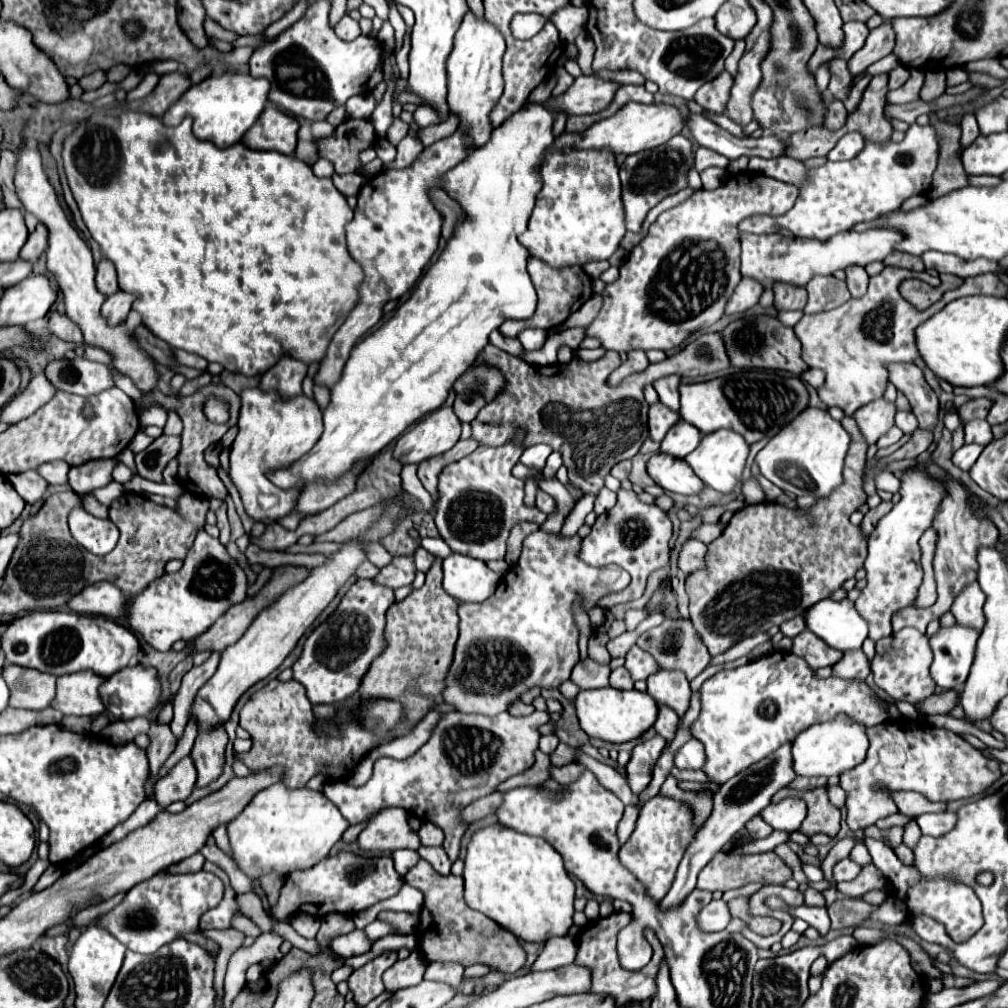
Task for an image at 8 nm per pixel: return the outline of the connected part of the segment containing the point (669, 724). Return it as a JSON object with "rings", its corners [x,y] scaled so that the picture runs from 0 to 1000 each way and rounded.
{"rings":[[[654,700],[654,712],[648,722],[654,730],[658,730],[662,736],[666,736],[670,730],[670,724],[672,724],[672,716],[674,716],[674,712],[672,712],[672,708],[668,708],[668,704],[664,704],[662,700]]]}

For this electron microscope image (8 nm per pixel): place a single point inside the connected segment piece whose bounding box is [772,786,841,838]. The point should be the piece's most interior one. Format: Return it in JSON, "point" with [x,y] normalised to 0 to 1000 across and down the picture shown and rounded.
{"point":[817,811]}

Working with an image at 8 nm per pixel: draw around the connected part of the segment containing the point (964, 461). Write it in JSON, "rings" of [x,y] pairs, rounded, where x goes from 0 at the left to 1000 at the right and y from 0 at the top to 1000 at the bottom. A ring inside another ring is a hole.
{"rings":[[[957,440],[957,442],[953,442],[953,444],[945,450],[943,456],[945,456],[945,460],[947,460],[949,464],[961,468],[963,462],[969,458],[973,446],[975,446],[975,442],[969,442],[969,440]]]}

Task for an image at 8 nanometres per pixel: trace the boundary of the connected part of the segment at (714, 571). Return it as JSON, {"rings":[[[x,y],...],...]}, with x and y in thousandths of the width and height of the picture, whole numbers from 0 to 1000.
{"rings":[[[844,413],[834,417],[836,425],[844,433],[844,444],[838,454],[838,478],[826,486],[826,490],[813,494],[805,504],[779,504],[771,498],[755,498],[745,500],[731,506],[717,526],[713,534],[703,540],[701,546],[701,565],[695,565],[682,573],[682,589],[684,589],[684,605],[686,617],[695,629],[699,641],[705,651],[717,649],[727,639],[737,633],[749,631],[753,627],[761,627],[767,621],[775,621],[777,617],[799,609],[799,605],[811,599],[816,593],[822,593],[830,583],[836,581],[838,575],[846,573],[848,567],[856,562],[860,550],[860,536],[854,532],[854,524],[842,518],[842,512],[858,500],[860,492],[856,488],[856,466],[860,458],[860,438],[854,435],[850,421]]]}

